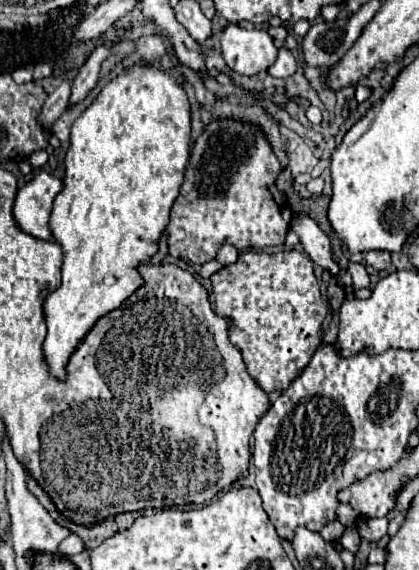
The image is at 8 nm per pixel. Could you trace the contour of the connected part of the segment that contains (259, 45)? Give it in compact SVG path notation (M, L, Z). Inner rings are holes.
M228 24L222 32L222 56L230 70L252 76L266 72L276 62L278 48L274 46L272 36L260 28L240 28Z

